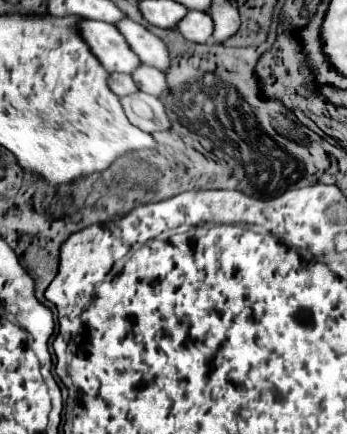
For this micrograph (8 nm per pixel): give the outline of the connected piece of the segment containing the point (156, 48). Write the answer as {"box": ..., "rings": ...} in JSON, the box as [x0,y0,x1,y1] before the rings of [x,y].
{"box":[116,19,168,71],"rings":[[[122,19],[116,23],[116,29],[126,39],[128,47],[140,57],[142,63],[152,65],[160,71],[168,69],[168,51],[166,45],[156,39],[148,29],[144,29],[140,23],[134,23],[130,19]]]}

